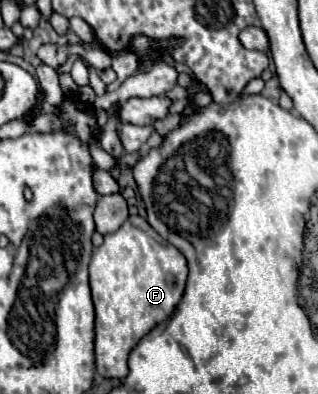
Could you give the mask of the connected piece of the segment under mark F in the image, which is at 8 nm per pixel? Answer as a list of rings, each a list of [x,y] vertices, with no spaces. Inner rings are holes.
[[[129,216],[125,224],[111,234],[105,234],[103,244],[93,252],[89,264],[89,284],[95,304],[95,368],[105,378],[125,378],[127,358],[135,344],[157,324],[167,320],[179,304],[187,280],[187,260],[169,242],[165,242],[147,220],[141,216]]]

